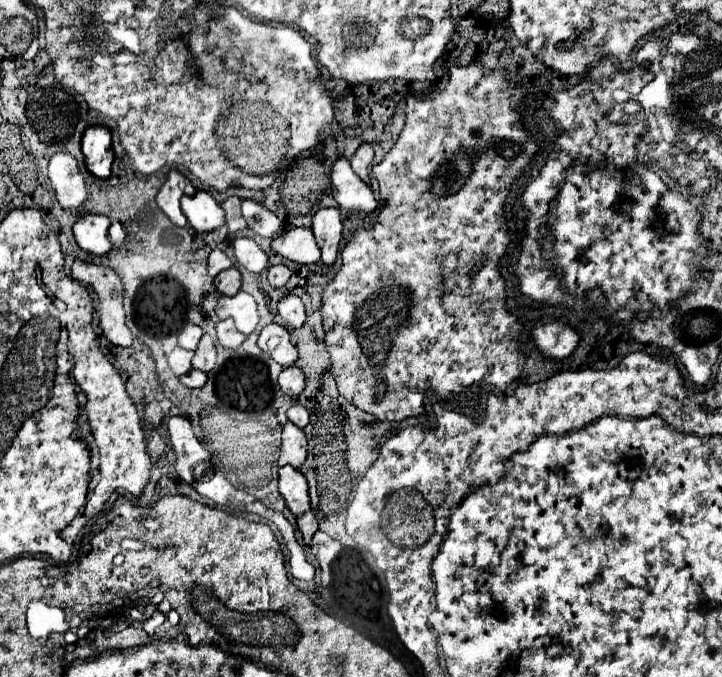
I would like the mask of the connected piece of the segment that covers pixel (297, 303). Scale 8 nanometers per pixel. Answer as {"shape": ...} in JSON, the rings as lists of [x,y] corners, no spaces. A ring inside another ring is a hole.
{"shape":[[[287,292],[279,300],[277,308],[279,308],[279,314],[285,320],[285,324],[289,324],[291,328],[301,328],[303,326],[303,322],[305,322],[305,308],[303,308],[303,302],[301,302],[299,296]]]}

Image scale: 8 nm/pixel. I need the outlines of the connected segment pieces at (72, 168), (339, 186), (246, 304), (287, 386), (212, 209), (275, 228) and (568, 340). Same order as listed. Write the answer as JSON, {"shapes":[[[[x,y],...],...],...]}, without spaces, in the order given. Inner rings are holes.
{"shapes":[[[[57,152],[49,162],[49,180],[55,188],[57,200],[65,210],[81,212],[83,202],[87,200],[85,178],[79,172],[77,160],[67,152]]],[[[339,158],[333,164],[331,172],[331,194],[341,208],[369,214],[377,208],[373,190],[359,176],[355,176],[347,158]]],[[[243,290],[235,296],[221,296],[215,312],[221,320],[233,318],[237,330],[243,334],[251,334],[259,322],[255,298]]],[[[287,366],[279,374],[279,386],[289,396],[299,396],[305,390],[305,374],[297,366]]],[[[197,190],[195,196],[183,196],[181,208],[197,232],[211,232],[225,224],[223,208],[205,190]]],[[[243,200],[243,216],[247,220],[247,226],[259,236],[275,238],[283,230],[283,222],[271,210],[267,210],[261,202]]],[[[549,322],[533,330],[533,340],[547,358],[567,358],[577,348],[581,336],[565,322]]]]}

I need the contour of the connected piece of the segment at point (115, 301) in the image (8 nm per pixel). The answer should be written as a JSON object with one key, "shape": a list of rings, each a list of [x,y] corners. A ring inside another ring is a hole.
{"shape":[[[75,260],[71,274],[83,284],[91,284],[91,288],[95,290],[99,298],[99,326],[105,338],[115,346],[131,346],[133,336],[125,324],[123,310],[123,282],[115,274],[115,270]]]}

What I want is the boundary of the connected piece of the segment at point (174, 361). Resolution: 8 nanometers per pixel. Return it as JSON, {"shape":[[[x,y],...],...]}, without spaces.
{"shape":[[[175,348],[171,354],[169,354],[169,366],[171,370],[181,376],[185,372],[191,370],[191,358],[193,358],[193,352],[191,350],[185,350],[185,348]]]}

